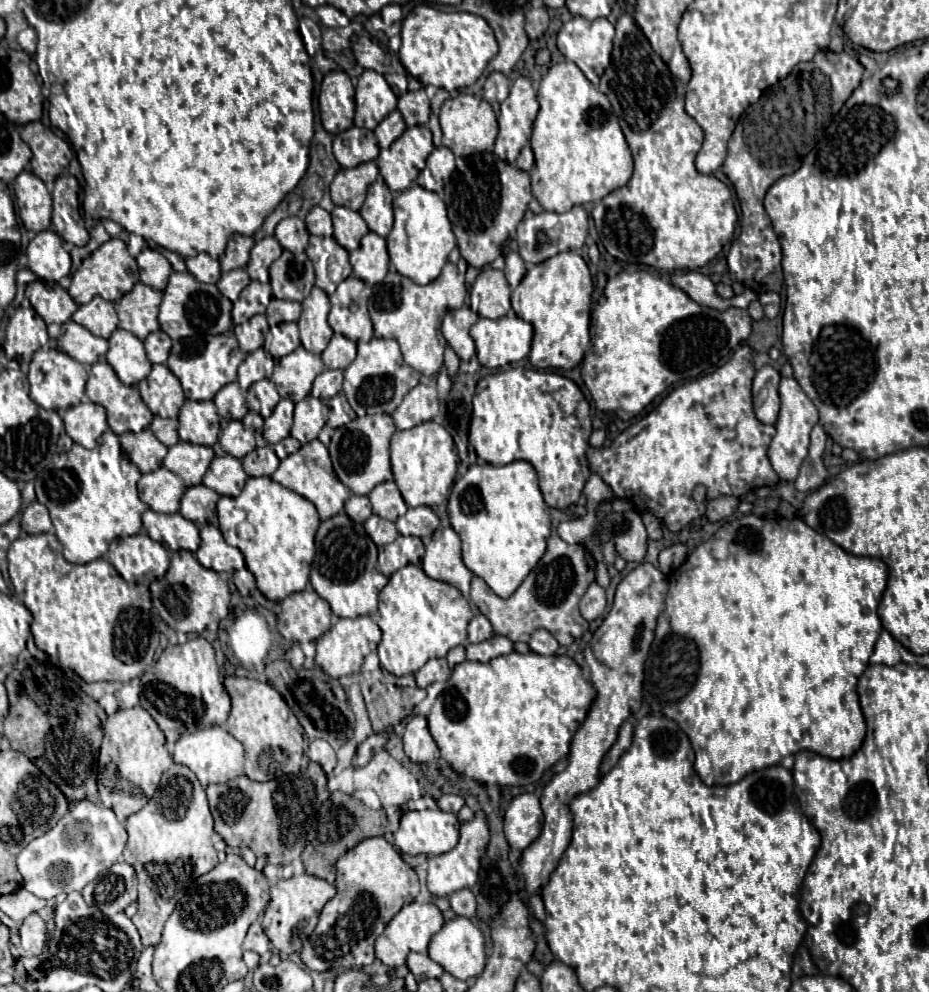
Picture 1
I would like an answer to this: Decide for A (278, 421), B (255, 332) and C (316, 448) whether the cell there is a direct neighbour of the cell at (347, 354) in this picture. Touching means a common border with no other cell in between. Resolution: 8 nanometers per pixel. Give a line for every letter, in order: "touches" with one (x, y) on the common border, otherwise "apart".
A: apart
B: apart
C: apart

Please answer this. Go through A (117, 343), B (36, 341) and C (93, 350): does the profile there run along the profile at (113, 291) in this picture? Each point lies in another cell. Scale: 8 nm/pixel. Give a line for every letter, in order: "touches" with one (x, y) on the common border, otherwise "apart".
A: apart
B: apart
C: apart

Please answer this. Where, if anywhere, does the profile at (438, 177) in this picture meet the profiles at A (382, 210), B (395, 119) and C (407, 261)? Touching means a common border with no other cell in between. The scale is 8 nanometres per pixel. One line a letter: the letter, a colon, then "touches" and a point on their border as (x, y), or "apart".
A: apart
B: apart
C: touches (426, 188)

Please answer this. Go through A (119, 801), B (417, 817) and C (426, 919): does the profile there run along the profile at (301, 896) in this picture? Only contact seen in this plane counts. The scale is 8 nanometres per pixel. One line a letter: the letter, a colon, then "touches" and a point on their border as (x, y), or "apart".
A: apart
B: apart
C: apart

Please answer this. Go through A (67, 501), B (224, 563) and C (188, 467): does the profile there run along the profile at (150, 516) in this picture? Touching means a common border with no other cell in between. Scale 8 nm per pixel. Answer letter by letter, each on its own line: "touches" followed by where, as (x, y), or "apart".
A: touches (141, 519)
B: touches (200, 538)
C: apart

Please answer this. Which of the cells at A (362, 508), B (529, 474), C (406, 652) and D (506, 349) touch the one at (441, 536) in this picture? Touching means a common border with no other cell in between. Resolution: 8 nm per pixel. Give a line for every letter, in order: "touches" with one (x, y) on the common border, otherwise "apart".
A: apart
B: touches (461, 551)
C: touches (444, 582)
D: apart

